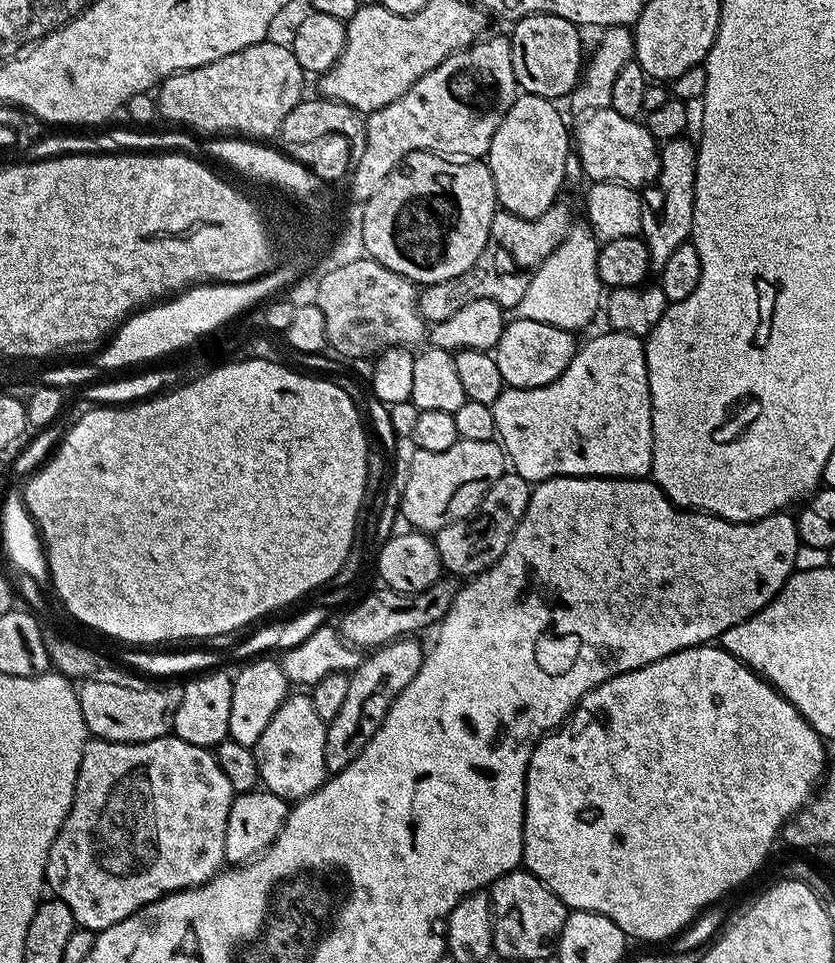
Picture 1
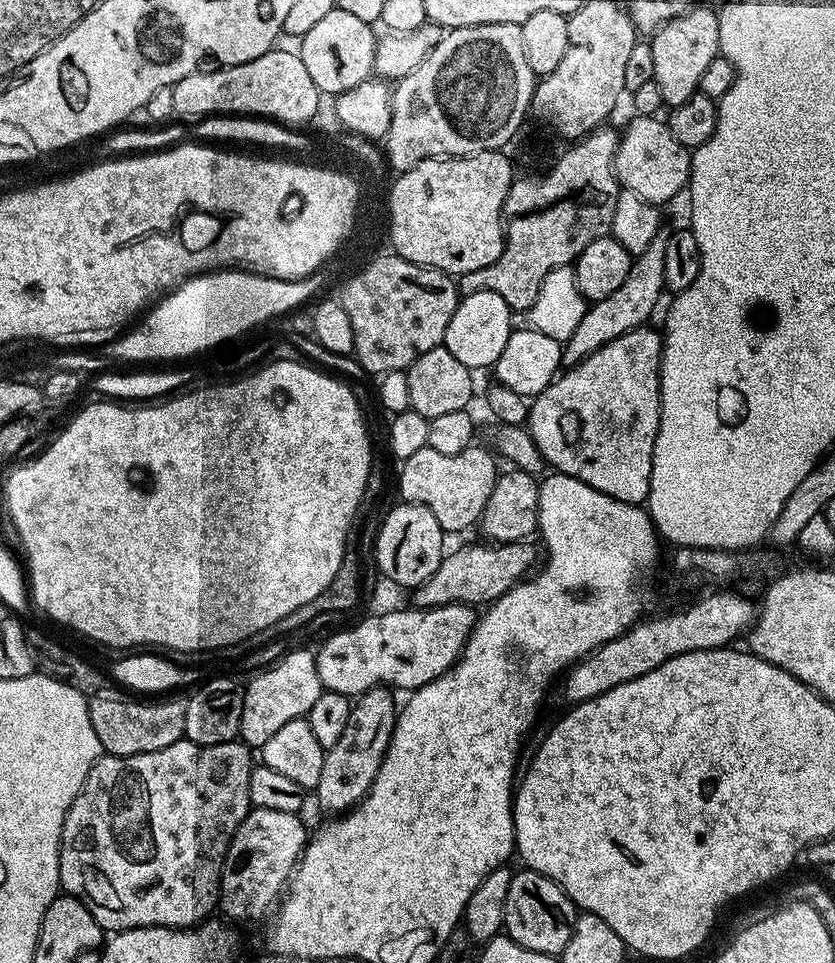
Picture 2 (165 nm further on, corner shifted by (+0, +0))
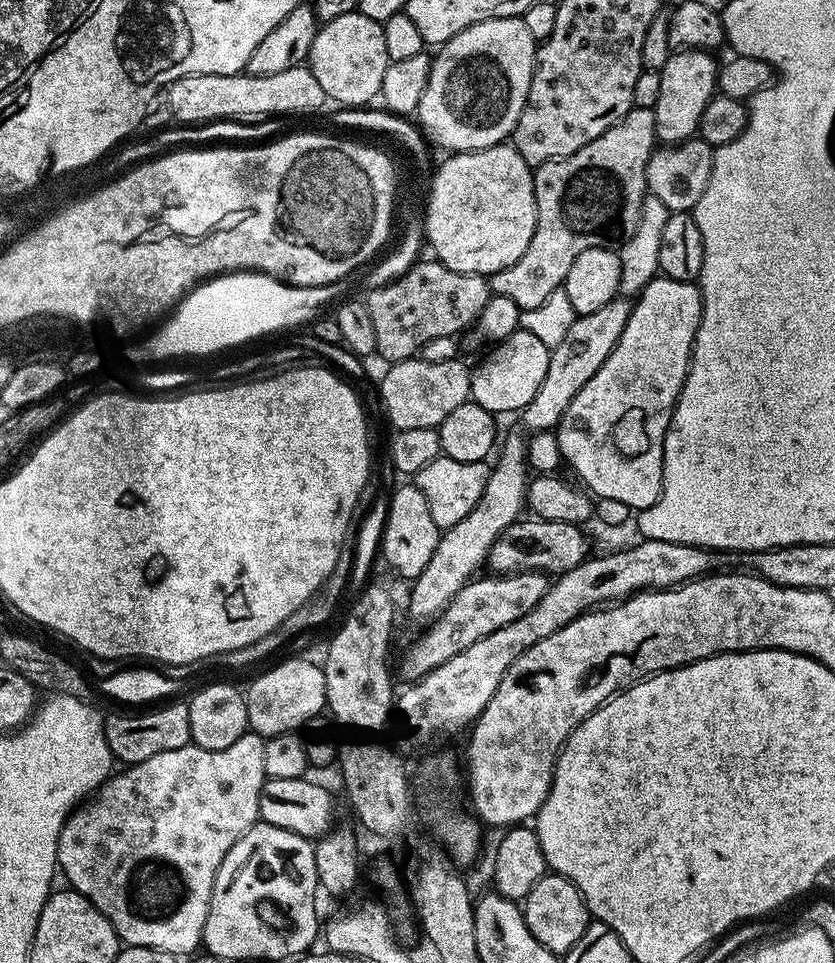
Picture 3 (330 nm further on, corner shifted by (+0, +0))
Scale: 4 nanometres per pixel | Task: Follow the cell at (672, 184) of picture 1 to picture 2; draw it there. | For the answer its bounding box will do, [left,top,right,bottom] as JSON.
[562,230,669,365]

